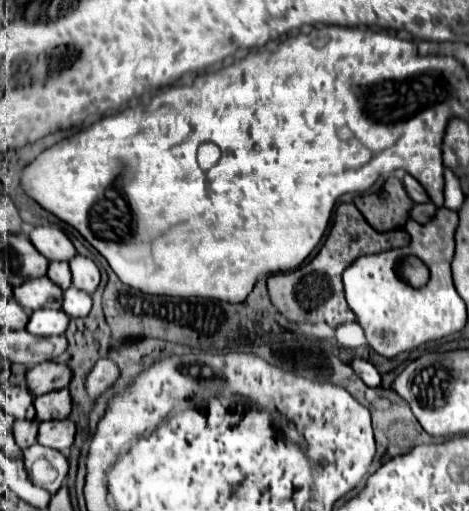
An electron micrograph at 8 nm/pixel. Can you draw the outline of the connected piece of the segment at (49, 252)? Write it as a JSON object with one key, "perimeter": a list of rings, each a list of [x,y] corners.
{"perimeter":[[[35,226],[29,238],[47,260],[71,260],[77,254],[71,240],[57,226]]]}

